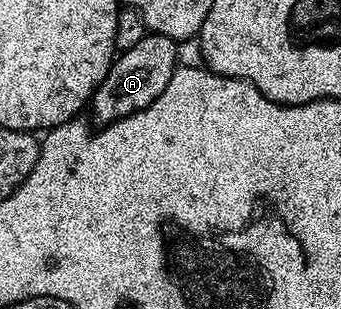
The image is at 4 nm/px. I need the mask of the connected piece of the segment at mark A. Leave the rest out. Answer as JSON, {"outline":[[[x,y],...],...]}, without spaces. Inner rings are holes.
{"outline":[[[148,32],[138,44],[123,51],[92,96],[90,110],[93,110],[97,123],[117,122],[153,103],[166,90],[173,72],[178,69],[178,50],[179,45],[172,38]]]}

